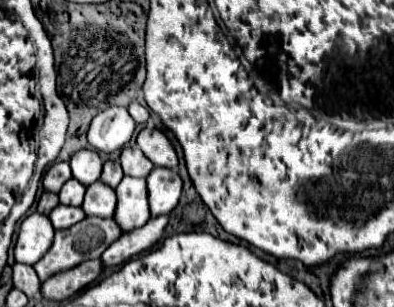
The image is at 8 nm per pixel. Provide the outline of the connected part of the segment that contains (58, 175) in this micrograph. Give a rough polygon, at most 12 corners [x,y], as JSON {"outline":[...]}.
{"outline":[[56,162],[46,170],[42,186],[58,194],[72,178],[68,162]]}

